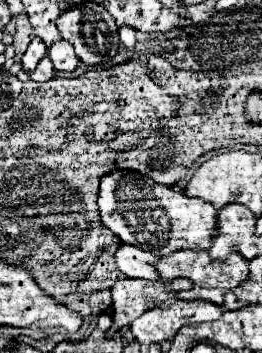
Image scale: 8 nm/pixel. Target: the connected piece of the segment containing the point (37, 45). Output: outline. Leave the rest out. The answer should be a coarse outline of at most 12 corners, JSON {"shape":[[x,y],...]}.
{"shape":[[35,38],[25,52],[21,66],[27,72],[37,68],[47,54],[43,40]]}

